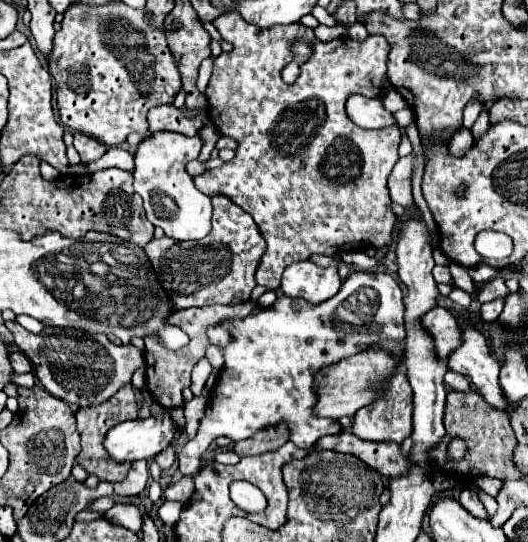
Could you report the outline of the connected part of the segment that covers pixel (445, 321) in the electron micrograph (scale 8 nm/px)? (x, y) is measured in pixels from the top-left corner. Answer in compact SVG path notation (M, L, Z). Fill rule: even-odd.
M434 307L424 315L422 325L432 333L436 351L442 359L448 359L450 353L462 343L462 327L458 323L458 317L446 307Z

